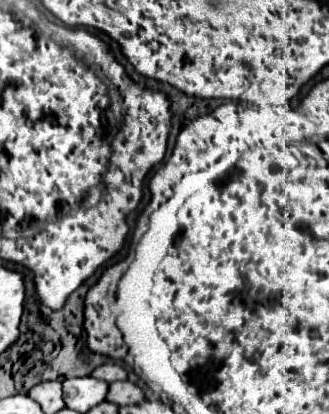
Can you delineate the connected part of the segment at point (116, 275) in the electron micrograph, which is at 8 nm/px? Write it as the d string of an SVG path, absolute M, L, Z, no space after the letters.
M128 259L120 261L118 265L110 265L110 267L102 273L100 281L88 291L88 295L86 295L86 309L84 309L84 317L86 317L86 319L84 319L84 329L86 329L86 335L88 335L88 347L90 347L90 351L108 355L108 357L112 357L112 359L122 359L122 361L126 361L126 363L132 363L132 357L130 357L130 353L128 353L128 349L126 349L126 345L124 345L122 333L120 333L120 329L116 327L116 315L114 315L112 309L110 309L110 305L116 301L118 281L120 281L120 277L124 275L126 269L128 269Z

